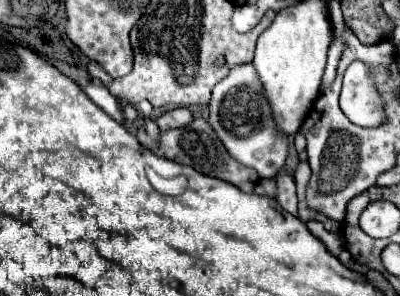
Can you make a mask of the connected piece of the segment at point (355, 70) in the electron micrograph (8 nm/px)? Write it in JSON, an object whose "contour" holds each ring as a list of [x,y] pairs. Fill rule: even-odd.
{"contour":[[[360,60],[353,61],[344,73],[340,107],[360,127],[378,127],[384,119],[382,101],[378,99],[370,71]]]}

